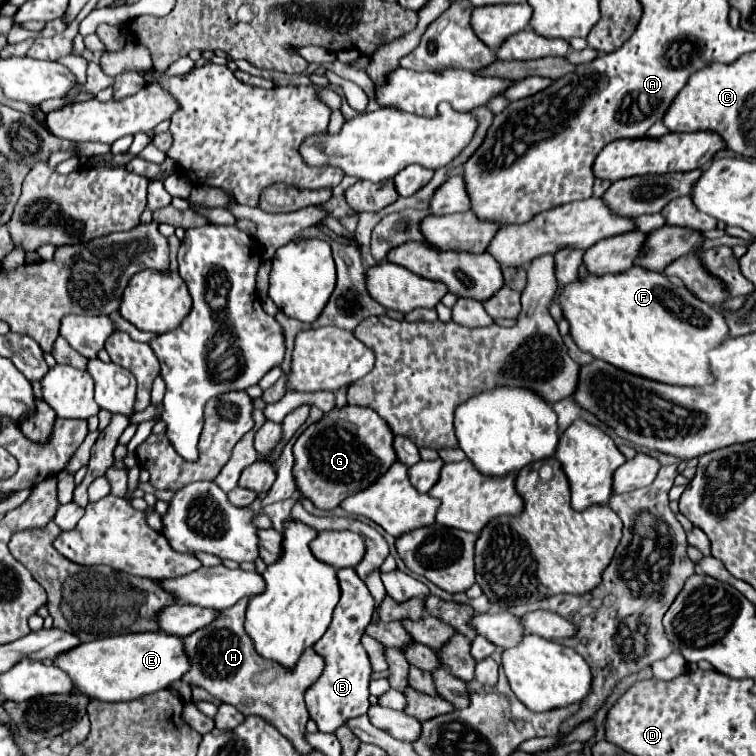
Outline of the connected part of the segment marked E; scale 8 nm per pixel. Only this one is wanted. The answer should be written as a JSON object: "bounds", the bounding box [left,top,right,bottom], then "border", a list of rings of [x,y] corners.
{"bounds":[54,632,190,702],"border":[[[138,632],[98,638],[62,654],[54,664],[72,678],[76,692],[108,702],[128,702],[154,694],[162,688],[170,688],[190,670],[190,658],[186,656],[182,638],[166,632]]]}

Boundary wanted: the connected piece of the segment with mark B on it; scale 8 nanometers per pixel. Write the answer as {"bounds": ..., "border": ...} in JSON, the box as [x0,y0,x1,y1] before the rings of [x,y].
{"bounds":[306,568,374,732],"border":[[[354,568],[338,570],[340,582],[340,602],[334,608],[332,624],[326,634],[314,644],[314,650],[324,658],[324,672],[318,682],[306,690],[306,706],[310,706],[310,718],[314,718],[320,732],[336,732],[346,724],[348,718],[358,718],[370,708],[370,660],[360,644],[360,638],[370,624],[370,616],[374,612],[374,598],[366,584],[356,576]]]}

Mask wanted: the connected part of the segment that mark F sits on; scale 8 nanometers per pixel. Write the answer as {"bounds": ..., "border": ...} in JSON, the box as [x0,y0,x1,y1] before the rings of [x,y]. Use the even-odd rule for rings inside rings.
{"bounds":[558,266,728,386],"border":[[[636,266],[622,274],[588,274],[586,278],[568,284],[558,298],[558,304],[562,306],[562,312],[570,322],[570,334],[582,352],[588,352],[594,358],[604,360],[634,376],[670,386],[706,386],[714,382],[708,352],[718,348],[718,344],[722,344],[728,336],[726,320],[706,302],[694,298],[684,286],[670,284],[664,274],[648,272]]]}

